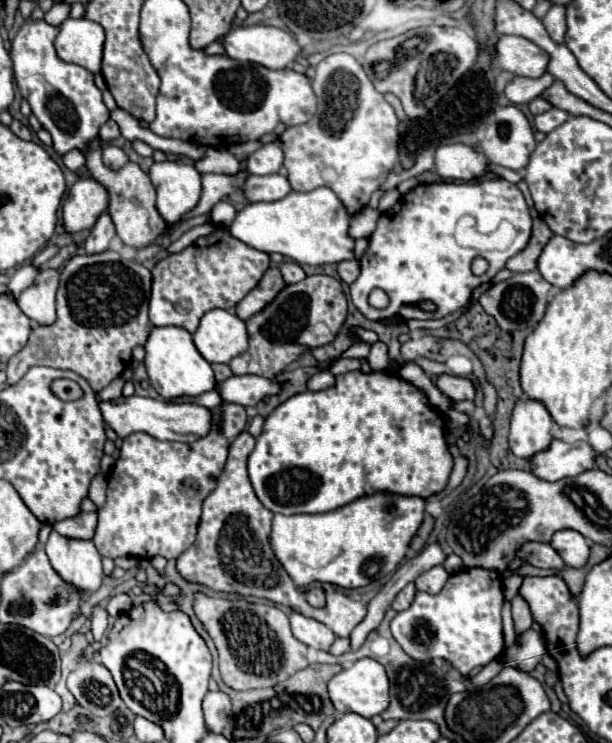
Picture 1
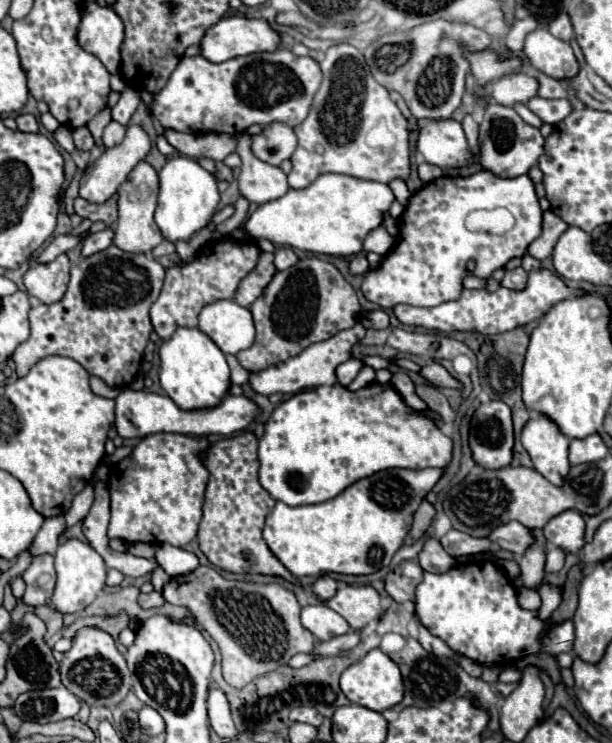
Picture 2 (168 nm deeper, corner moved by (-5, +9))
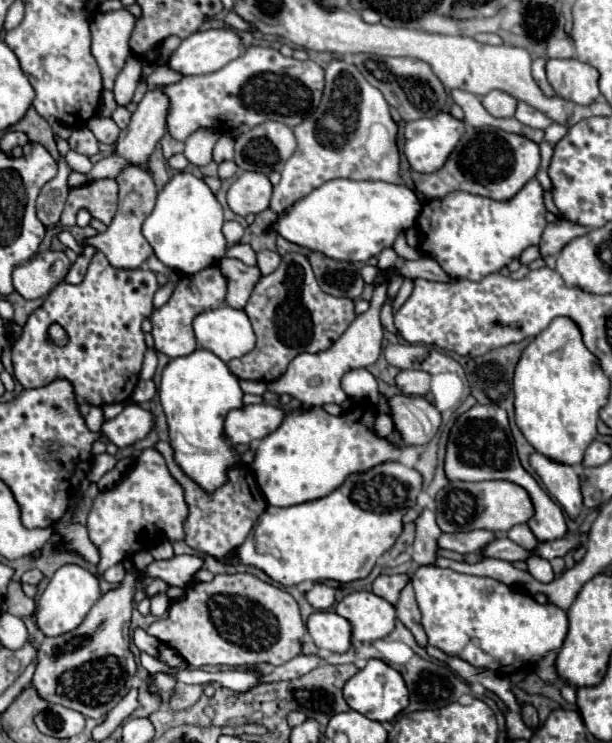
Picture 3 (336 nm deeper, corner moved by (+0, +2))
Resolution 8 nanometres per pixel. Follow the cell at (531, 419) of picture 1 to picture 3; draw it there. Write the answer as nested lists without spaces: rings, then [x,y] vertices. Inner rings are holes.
[[[539,452],[529,454],[529,464],[539,474],[549,494],[567,510],[571,518],[575,518],[583,508],[583,498],[579,492],[579,478],[573,466],[555,462]]]

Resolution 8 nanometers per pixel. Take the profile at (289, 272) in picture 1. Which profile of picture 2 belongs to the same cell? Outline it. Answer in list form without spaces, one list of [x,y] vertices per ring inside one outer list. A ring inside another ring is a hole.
[[[280,247],[274,251],[274,265],[278,271],[292,267],[296,261],[298,261],[298,257],[294,255],[294,251],[290,247]]]

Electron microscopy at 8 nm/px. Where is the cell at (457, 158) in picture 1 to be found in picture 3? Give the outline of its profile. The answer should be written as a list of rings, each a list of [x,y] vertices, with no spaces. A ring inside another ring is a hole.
[[[447,112],[405,126],[405,156],[417,172],[437,172],[463,136],[465,124]]]

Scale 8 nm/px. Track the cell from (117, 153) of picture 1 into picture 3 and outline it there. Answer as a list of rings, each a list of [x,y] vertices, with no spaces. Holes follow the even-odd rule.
[[[95,116],[93,120],[87,122],[87,128],[103,144],[115,144],[115,140],[119,136],[119,126],[111,118],[99,118],[99,116]]]

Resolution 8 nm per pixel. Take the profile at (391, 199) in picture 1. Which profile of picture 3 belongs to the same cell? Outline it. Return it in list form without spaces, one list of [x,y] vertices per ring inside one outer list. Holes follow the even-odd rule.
[[[329,180],[281,212],[269,230],[309,252],[319,252],[333,260],[365,262],[383,248],[393,246],[397,234],[415,224],[419,208],[421,202],[407,186],[371,180]]]

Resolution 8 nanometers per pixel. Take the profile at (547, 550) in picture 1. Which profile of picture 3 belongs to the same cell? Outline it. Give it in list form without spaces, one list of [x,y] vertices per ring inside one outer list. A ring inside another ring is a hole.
[[[475,530],[475,532],[457,532],[457,534],[443,534],[439,538],[439,548],[455,550],[459,554],[467,552],[477,552],[485,544],[497,540],[499,534],[491,530]]]

